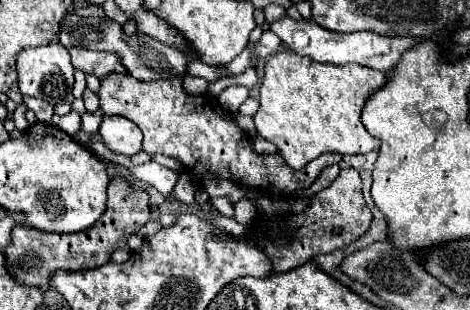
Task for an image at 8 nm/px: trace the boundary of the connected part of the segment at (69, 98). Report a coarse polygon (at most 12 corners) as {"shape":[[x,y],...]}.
{"shape":[[59,43],[19,53],[19,91],[73,103],[69,53]]}

